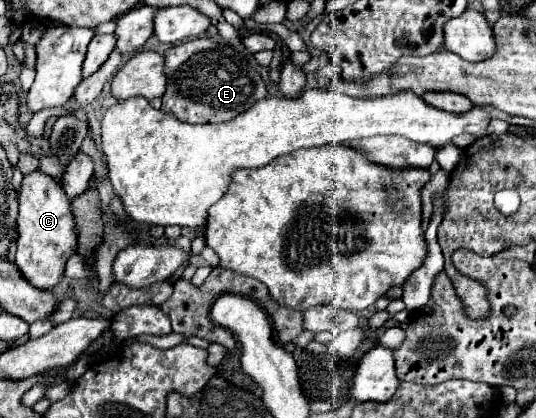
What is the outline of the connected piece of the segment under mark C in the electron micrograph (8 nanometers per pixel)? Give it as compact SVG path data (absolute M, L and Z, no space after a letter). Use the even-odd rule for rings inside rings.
M32 172L24 176L22 190L18 194L20 214L18 214L18 252L16 266L26 276L26 280L38 290L52 290L64 278L64 266L68 258L76 252L78 232L70 210L70 200L60 182L54 178Z

